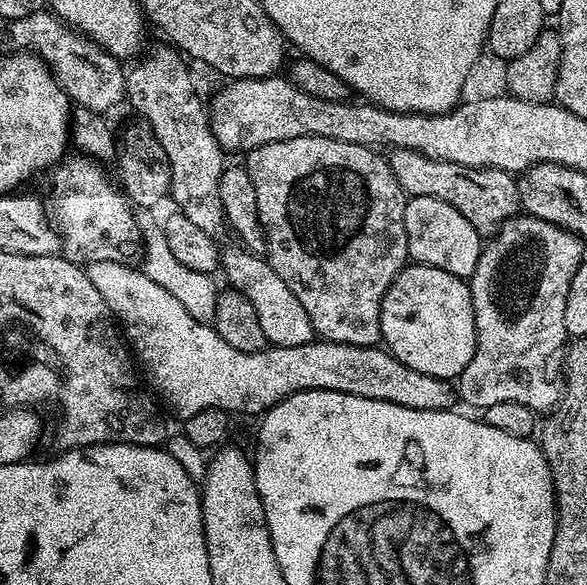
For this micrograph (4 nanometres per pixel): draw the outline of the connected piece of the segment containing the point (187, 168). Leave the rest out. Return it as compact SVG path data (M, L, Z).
M171 45L163 46L154 48L148 56L145 54L135 64L137 67L127 72L126 99L129 104L132 102L135 114L153 127L168 154L171 186L180 206L177 207L179 214L190 217L190 222L198 225L198 229L216 237L226 227L222 197L218 197L226 152L214 137L205 100L203 103L198 96L192 95L192 75L188 72L185 56Z

